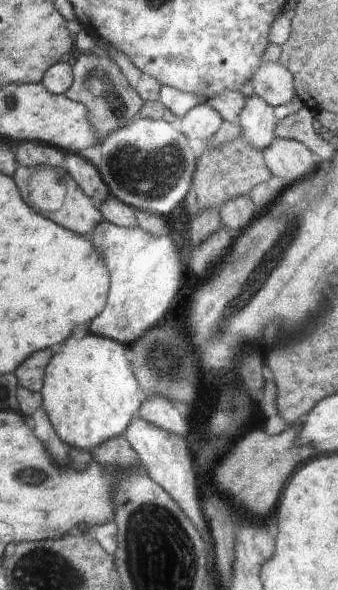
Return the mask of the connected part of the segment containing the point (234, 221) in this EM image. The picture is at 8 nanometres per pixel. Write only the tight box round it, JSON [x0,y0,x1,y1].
[219,195,256,235]

